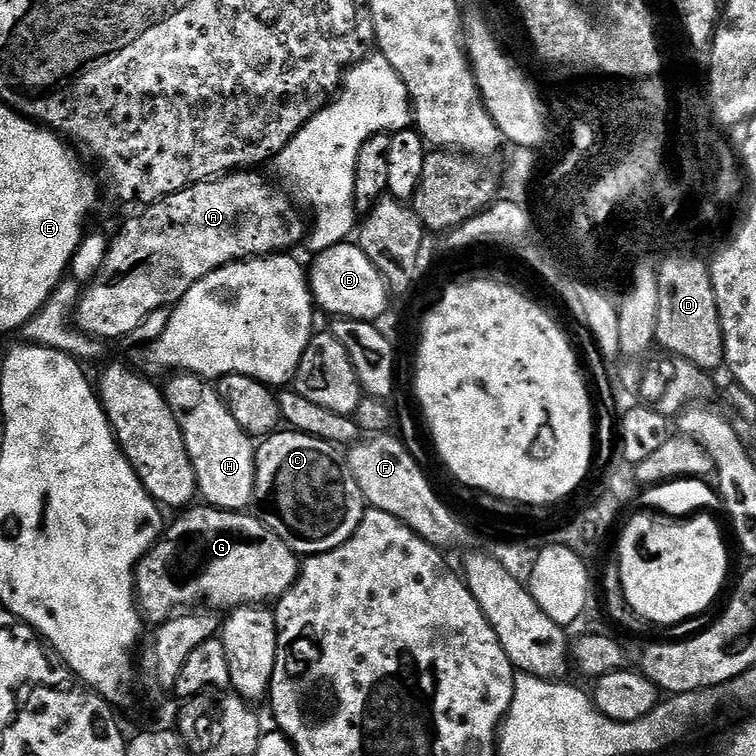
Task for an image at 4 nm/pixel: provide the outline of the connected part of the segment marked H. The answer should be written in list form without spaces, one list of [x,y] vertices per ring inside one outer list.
[[[182,372],[179,374],[172,374],[167,377],[168,385],[163,385],[162,391],[166,402],[170,406],[170,410],[174,414],[174,418],[180,424],[180,429],[184,435],[184,441],[186,442],[186,450],[190,454],[190,462],[194,466],[194,474],[196,475],[196,486],[199,495],[204,496],[203,503],[205,505],[219,508],[226,512],[244,512],[247,509],[248,503],[253,503],[256,495],[256,450],[257,445],[254,443],[253,437],[248,436],[243,430],[242,426],[238,426],[238,422],[234,422],[234,417],[230,415],[230,410],[226,410],[226,406],[222,402],[222,398],[218,398],[215,387],[209,381],[205,380],[202,376],[195,376],[193,372]]]

